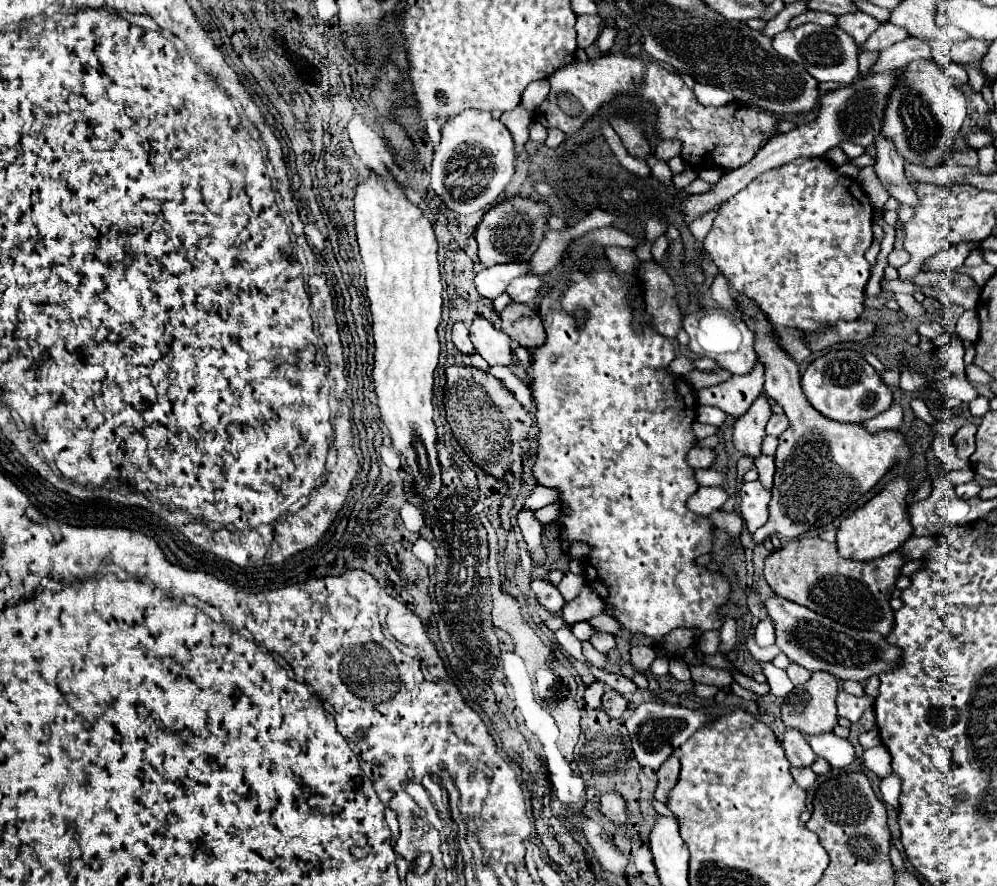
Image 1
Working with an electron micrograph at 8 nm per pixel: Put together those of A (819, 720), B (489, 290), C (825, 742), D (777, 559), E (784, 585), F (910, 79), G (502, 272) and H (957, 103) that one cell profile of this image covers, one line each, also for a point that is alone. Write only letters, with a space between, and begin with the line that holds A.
A
B G
C
D E
F H

